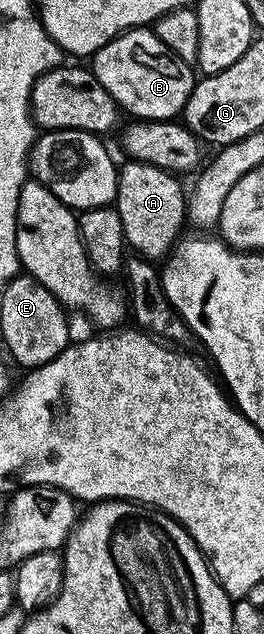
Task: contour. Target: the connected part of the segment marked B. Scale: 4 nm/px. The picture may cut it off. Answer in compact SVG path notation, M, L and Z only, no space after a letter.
M135 27L126 30L119 37L114 37L104 47L97 49L92 55L93 61L92 70L96 79L108 91L119 110L126 112L127 109L131 113L129 116L134 119L168 121L177 118L194 90L195 70L188 63L184 63L184 59L172 55L172 51L168 51L168 47L160 43L160 39L150 27Z

